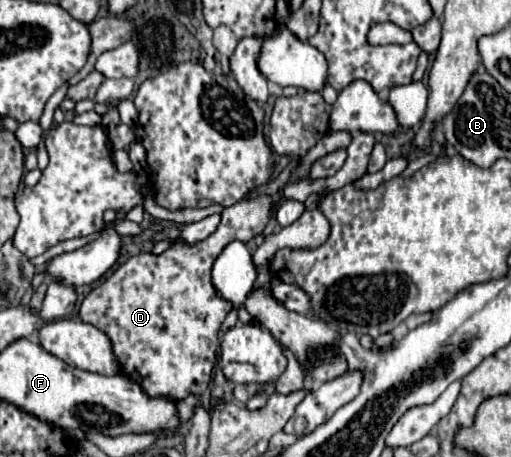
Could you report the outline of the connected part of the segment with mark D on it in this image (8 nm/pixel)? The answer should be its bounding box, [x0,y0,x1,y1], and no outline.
[78,192,280,400]

